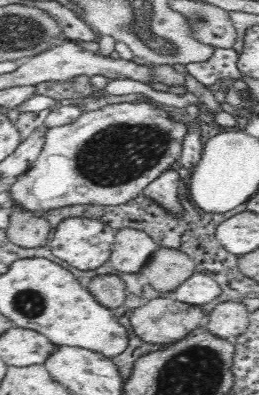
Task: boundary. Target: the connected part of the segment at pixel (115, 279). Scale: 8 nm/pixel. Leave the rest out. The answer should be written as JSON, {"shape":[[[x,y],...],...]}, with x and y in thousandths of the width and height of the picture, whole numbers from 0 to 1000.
{"shape":[[[375,696],[336,716],[336,734],[375,765],[425,785],[479,767],[486,719],[452,696]]]}

